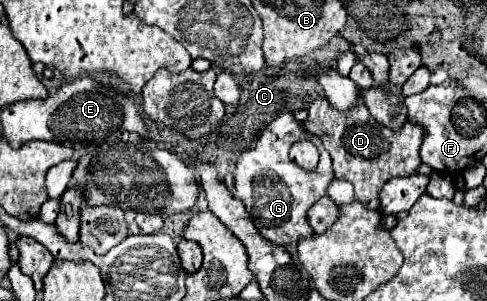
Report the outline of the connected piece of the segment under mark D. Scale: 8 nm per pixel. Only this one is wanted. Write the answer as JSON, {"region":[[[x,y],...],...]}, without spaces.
{"region":[[[325,98],[315,100],[309,106],[309,116],[303,122],[303,128],[309,134],[315,134],[323,140],[325,150],[333,158],[333,172],[337,180],[347,180],[355,188],[357,200],[367,206],[375,208],[379,204],[379,192],[385,182],[397,176],[411,176],[415,174],[417,166],[421,164],[419,158],[419,146],[423,138],[423,128],[417,124],[407,122],[399,132],[387,130],[385,126],[379,126],[375,118],[371,118],[369,110],[365,106],[359,106],[355,114],[339,114],[337,110],[331,110],[329,102]]]}

